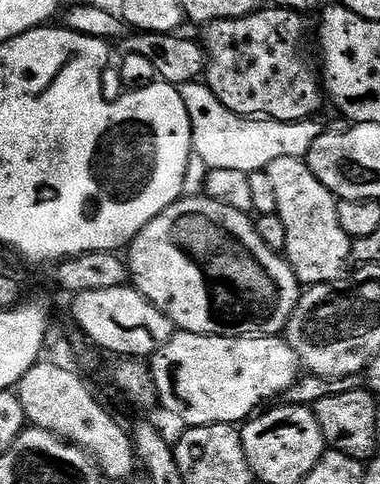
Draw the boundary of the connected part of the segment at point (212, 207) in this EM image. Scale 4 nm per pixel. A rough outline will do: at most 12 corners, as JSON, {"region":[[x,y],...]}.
{"region":[[182,196],[128,246],[132,288],[178,330],[284,334],[303,289]]}

